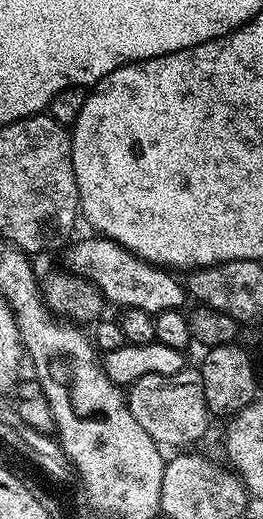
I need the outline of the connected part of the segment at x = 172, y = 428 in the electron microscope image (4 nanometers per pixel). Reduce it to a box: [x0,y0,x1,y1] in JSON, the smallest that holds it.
[126,368,210,447]

